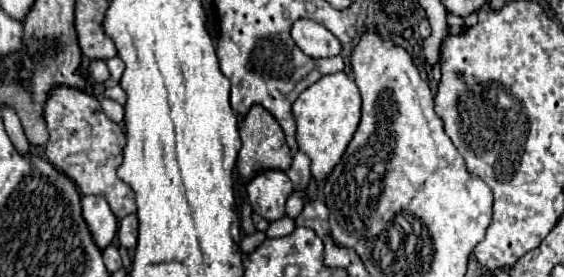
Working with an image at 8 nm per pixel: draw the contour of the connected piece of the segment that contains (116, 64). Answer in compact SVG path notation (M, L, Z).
M117 56L117 58L111 58L111 60L107 62L107 66L109 66L109 72L111 72L111 80L119 82L121 76L123 76L123 72L125 72L125 64L123 64L123 60L121 60L119 56Z

